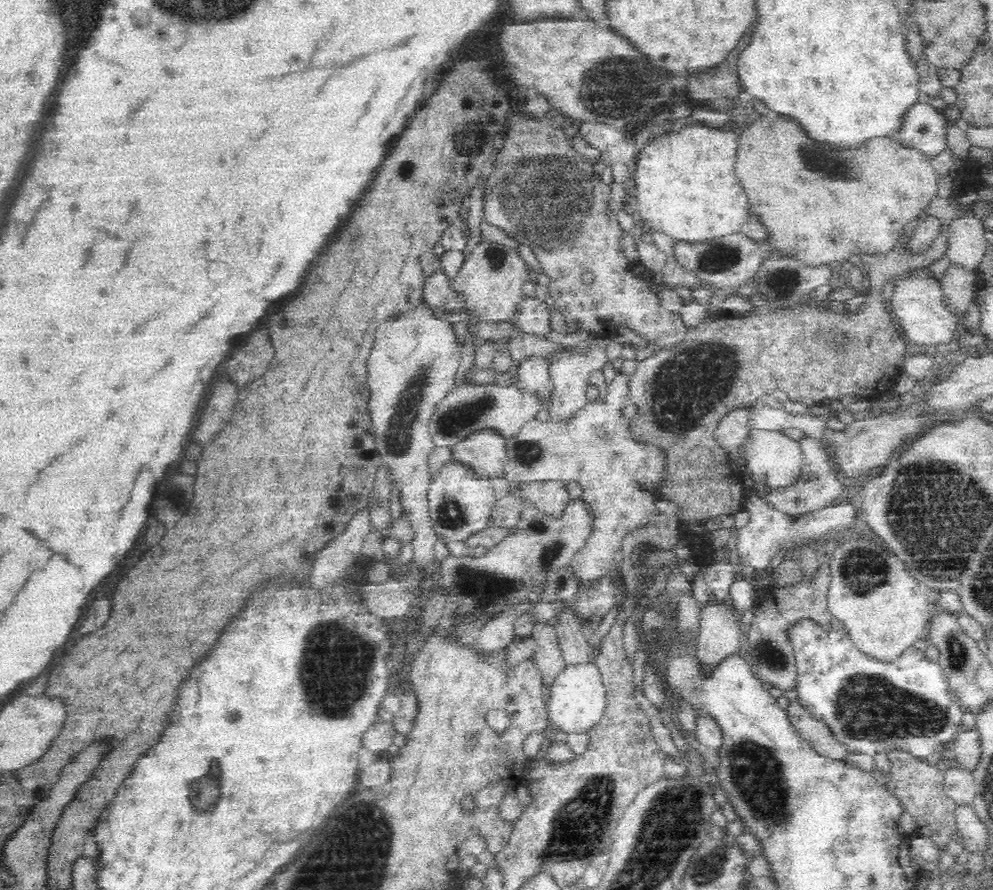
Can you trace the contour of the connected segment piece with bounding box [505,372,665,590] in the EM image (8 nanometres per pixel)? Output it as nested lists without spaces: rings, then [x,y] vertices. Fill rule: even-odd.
[[[619,372],[617,376],[607,385],[607,395],[603,399],[596,399],[593,403],[579,410],[571,421],[540,421],[539,419],[528,420],[520,433],[506,442],[506,453],[508,463],[507,474],[521,482],[542,482],[553,477],[564,480],[566,483],[576,481],[582,484],[582,499],[588,503],[588,507],[594,511],[595,529],[592,536],[588,537],[584,548],[580,548],[569,568],[580,581],[580,587],[584,590],[592,586],[596,580],[602,576],[613,572],[619,560],[619,553],[622,544],[622,536],[626,532],[638,530],[650,514],[657,514],[658,510],[654,504],[657,499],[660,479],[663,478],[663,467],[665,466],[665,455],[656,446],[648,446],[637,442],[629,431],[630,418],[625,418],[622,414],[629,403],[628,384],[631,376]]]

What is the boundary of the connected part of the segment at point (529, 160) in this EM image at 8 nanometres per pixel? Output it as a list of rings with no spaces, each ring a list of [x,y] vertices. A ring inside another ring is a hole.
[[[526,116],[524,120],[514,120],[514,118],[512,118],[510,126],[512,127],[512,130],[508,132],[508,138],[506,138],[506,142],[504,142],[504,148],[499,153],[496,152],[494,154],[494,166],[483,187],[484,222],[488,222],[488,224],[493,224],[499,229],[502,229],[506,235],[510,236],[517,243],[527,244],[528,247],[533,248],[534,254],[542,261],[544,265],[543,270],[550,279],[548,283],[549,296],[556,301],[556,310],[565,316],[565,323],[567,326],[566,332],[572,333],[580,328],[581,330],[590,331],[592,334],[596,335],[597,338],[613,339],[615,335],[614,331],[619,326],[629,327],[647,341],[648,346],[646,352],[648,357],[653,355],[656,351],[680,343],[684,339],[688,328],[684,324],[679,313],[668,312],[668,310],[662,308],[661,300],[657,292],[652,291],[645,279],[645,275],[633,275],[631,270],[634,268],[634,264],[630,264],[630,261],[628,261],[620,250],[620,240],[623,238],[623,230],[619,225],[617,215],[610,214],[606,211],[606,204],[608,204],[608,200],[610,200],[610,188],[602,187],[599,177],[592,171],[590,164],[585,161],[584,156],[573,148],[572,140],[568,139],[568,136],[566,136],[564,131],[562,131],[562,127],[558,124],[550,122],[546,125],[535,121],[531,116]],[[584,272],[592,272],[593,281],[591,284],[586,284],[582,281],[582,274],[584,274]]]

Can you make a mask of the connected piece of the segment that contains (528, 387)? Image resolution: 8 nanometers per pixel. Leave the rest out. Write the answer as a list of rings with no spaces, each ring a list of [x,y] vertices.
[[[530,357],[525,358],[517,367],[517,387],[536,395],[544,409],[551,405],[554,392],[549,361],[544,358]]]

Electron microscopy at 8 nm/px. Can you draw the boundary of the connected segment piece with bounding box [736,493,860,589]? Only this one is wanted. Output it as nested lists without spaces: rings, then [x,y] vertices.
[[[753,493],[748,495],[744,508],[745,511],[750,513],[751,517],[746,526],[738,529],[736,553],[740,556],[742,565],[754,568],[756,582],[754,582],[752,587],[755,589],[769,585],[771,578],[766,576],[766,570],[768,570],[772,558],[781,549],[785,549],[785,552],[788,550],[791,553],[800,544],[806,544],[806,542],[814,543],[814,541],[823,542],[836,531],[842,529],[852,530],[855,521],[858,519],[857,513],[860,514],[860,509],[856,506],[856,501],[852,498],[841,500],[839,505],[829,505],[824,509],[803,514],[799,518],[792,518],[791,515],[772,508],[770,504],[761,500]]]

